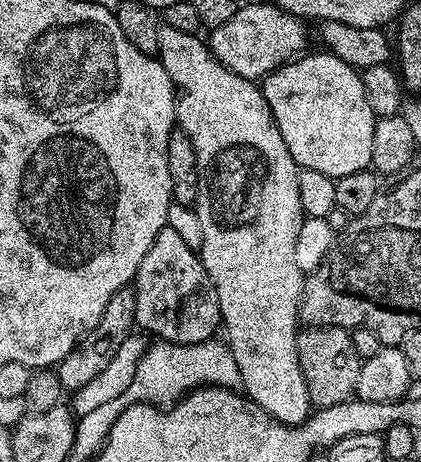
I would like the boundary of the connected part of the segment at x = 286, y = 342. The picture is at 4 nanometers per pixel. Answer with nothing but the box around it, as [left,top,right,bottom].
[156,25,312,426]

